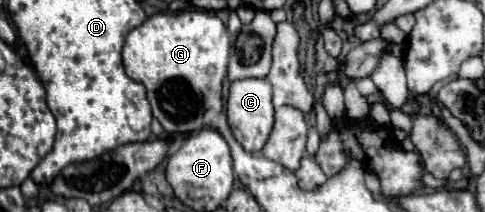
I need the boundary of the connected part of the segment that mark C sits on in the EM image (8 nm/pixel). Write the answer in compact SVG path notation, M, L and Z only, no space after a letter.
M240 79L230 85L228 105L226 105L228 125L236 137L236 141L248 153L260 153L266 145L272 125L274 125L274 107L272 107L272 87L266 79Z

